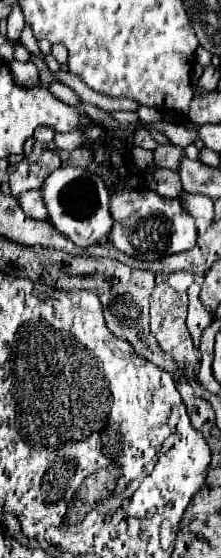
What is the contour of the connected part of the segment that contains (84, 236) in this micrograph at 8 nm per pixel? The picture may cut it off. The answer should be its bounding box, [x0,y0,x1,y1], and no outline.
[42,166,112,248]

